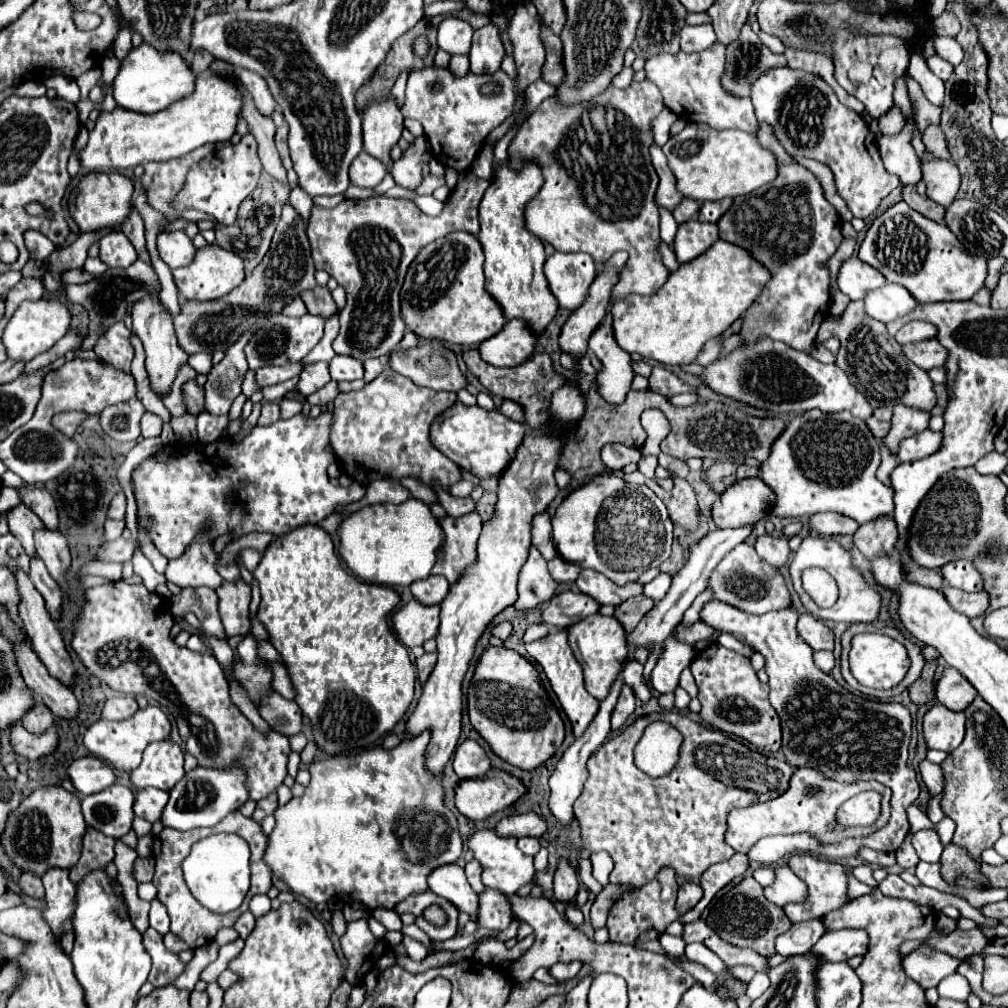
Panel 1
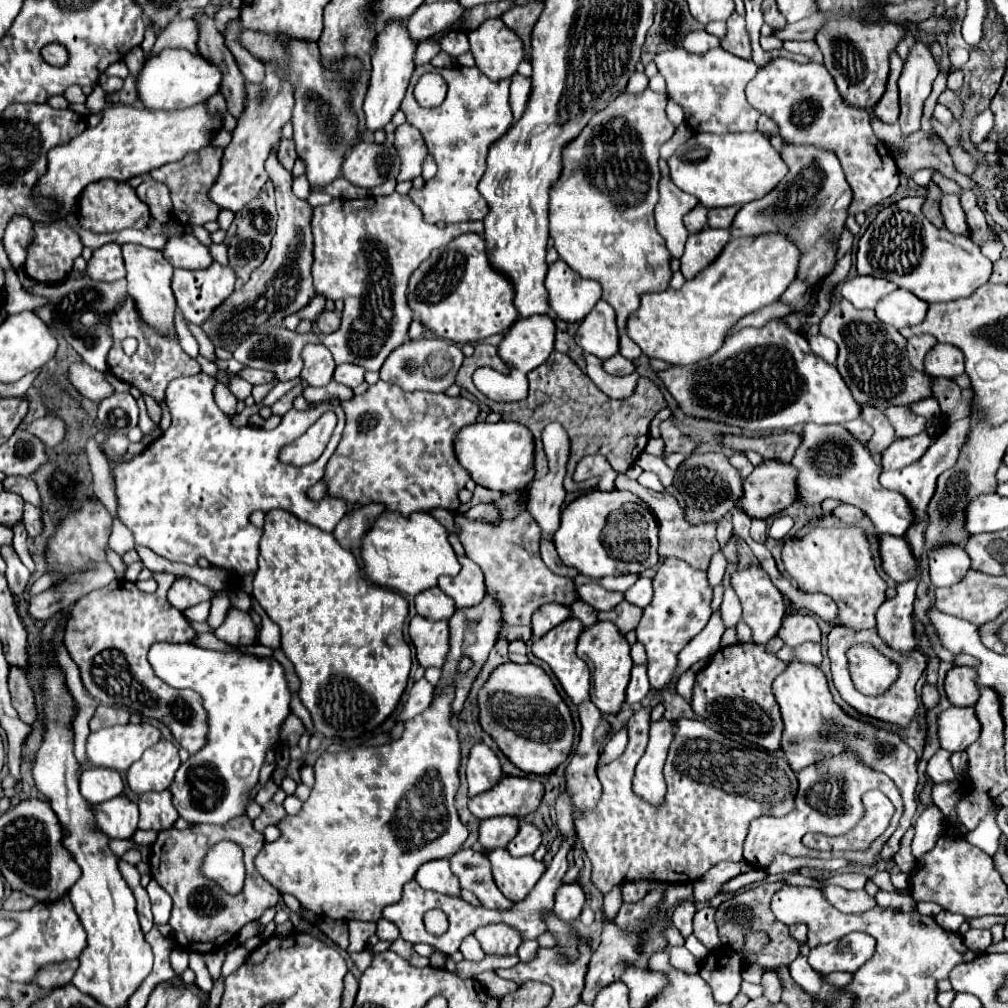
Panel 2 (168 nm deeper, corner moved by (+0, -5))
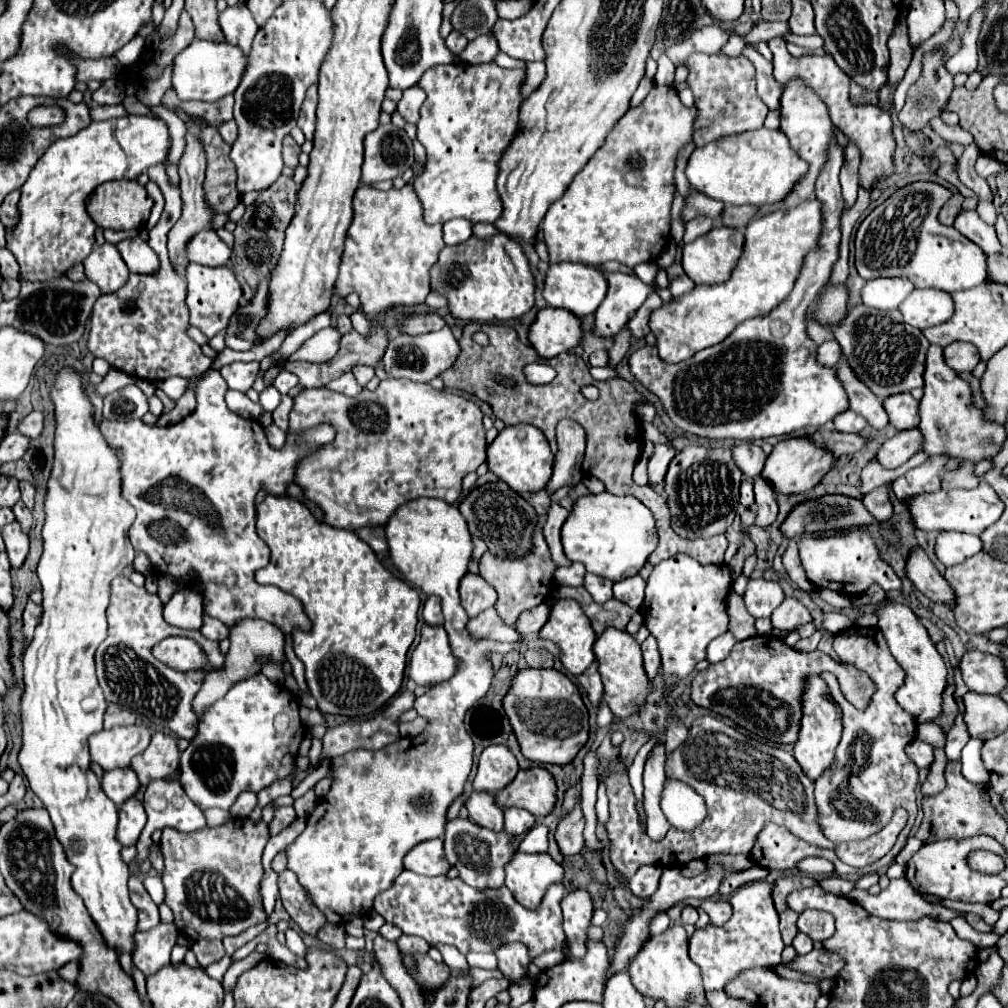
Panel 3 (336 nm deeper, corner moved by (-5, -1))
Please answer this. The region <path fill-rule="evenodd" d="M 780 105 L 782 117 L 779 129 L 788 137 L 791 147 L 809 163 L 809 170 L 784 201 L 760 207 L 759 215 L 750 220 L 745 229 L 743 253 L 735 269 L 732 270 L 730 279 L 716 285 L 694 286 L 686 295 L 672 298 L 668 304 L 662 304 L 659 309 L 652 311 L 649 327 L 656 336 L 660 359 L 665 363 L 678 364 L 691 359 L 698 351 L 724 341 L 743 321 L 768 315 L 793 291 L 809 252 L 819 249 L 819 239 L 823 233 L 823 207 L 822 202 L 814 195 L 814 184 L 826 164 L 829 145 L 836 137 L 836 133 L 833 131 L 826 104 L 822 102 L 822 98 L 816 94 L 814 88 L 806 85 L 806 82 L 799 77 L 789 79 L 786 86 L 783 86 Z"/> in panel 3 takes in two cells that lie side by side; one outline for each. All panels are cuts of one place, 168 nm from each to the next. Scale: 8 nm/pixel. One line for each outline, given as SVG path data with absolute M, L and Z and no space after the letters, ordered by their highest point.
M799 77L789 79L786 86L783 86L780 105L782 117L779 129L788 137L791 147L800 154L803 160L809 163L809 170L807 170L806 175L802 176L802 180L794 186L794 190L790 192L790 195L787 195L784 201L760 207L759 215L766 215L778 209L788 210L798 206L806 199L813 198L814 184L822 167L826 164L829 145L833 138L836 137L826 104L816 94L814 88L806 85L806 82Z
M815 195L791 209L778 209L766 215L753 217L745 229L744 250L738 264L732 270L730 279L716 285L694 286L686 295L672 298L671 302L662 304L650 314L649 327L656 336L660 359L669 364L678 364L691 359L698 351L724 341L743 321L766 316L780 306L793 291L806 256L812 250L819 249L821 233L823 233L823 207Z

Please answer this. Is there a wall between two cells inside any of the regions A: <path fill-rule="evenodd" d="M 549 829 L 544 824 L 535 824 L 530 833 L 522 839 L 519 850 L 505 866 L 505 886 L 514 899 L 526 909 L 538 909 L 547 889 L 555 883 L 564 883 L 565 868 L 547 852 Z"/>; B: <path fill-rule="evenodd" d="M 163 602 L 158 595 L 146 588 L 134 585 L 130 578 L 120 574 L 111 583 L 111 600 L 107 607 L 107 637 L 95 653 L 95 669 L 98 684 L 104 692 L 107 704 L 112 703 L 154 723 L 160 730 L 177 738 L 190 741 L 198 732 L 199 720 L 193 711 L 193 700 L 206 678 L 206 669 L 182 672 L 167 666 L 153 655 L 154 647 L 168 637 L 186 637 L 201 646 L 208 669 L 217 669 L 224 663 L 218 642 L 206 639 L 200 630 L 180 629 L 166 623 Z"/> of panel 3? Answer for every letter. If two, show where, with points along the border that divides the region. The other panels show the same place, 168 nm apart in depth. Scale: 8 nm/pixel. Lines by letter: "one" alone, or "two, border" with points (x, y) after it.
A: two, border (519, 850), (529, 853), (546, 852)
B: one

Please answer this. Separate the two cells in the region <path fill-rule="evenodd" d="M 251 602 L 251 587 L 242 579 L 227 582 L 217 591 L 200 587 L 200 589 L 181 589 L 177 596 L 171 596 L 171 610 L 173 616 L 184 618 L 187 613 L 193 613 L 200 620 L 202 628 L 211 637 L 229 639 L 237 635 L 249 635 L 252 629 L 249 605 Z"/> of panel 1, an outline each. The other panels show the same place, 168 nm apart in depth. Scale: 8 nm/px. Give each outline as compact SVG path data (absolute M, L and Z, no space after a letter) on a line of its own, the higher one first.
M242 579L227 582L216 591L218 611L226 639L237 635L249 635L252 629L249 605L251 587Z
M200 587L200 589L181 589L181 593L170 598L173 616L184 618L193 613L200 620L202 628L211 637L226 639L218 611L216 591Z

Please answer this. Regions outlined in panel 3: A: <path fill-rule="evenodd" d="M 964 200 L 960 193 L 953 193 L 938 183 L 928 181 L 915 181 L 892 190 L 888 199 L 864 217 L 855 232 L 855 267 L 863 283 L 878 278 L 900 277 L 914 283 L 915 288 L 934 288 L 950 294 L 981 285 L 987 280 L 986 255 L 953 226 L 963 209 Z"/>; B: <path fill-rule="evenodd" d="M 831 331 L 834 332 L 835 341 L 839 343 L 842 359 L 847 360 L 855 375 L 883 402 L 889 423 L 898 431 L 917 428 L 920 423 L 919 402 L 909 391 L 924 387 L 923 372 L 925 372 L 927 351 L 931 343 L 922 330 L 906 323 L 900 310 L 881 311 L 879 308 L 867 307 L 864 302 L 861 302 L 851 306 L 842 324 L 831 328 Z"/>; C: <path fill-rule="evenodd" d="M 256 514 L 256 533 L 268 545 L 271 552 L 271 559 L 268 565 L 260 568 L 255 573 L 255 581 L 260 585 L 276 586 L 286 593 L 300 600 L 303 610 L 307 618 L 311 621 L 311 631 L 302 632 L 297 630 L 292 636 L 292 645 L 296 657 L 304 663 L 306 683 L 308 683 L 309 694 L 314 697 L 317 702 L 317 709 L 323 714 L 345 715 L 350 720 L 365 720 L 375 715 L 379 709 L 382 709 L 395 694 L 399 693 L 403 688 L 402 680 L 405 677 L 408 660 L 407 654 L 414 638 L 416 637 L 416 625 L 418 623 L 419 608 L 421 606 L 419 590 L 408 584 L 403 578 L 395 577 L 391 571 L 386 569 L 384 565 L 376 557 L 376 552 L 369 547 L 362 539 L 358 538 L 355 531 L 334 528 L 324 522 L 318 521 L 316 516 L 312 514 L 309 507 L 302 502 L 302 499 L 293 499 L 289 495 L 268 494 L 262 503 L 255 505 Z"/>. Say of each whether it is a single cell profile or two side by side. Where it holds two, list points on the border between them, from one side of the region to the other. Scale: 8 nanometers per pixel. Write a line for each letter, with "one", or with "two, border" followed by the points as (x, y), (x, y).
A: two, border (953, 193), (938, 213), (940, 221), (952, 226)
B: two, border (908, 392), (890, 394), (883, 402)
C: one

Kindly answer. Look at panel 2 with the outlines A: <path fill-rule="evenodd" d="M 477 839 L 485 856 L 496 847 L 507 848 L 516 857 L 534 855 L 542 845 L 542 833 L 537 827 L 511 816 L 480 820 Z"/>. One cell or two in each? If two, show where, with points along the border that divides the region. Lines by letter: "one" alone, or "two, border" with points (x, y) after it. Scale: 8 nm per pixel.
A: two, border (520, 820), (516, 834), (506, 847)

